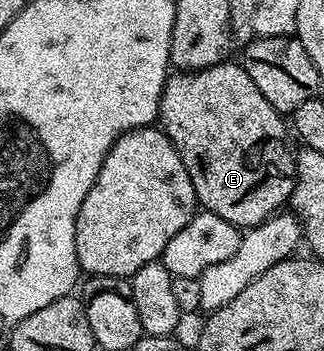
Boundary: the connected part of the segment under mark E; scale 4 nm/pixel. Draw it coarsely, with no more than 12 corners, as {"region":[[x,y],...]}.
{"region":[[243,63],[169,75],[159,127],[238,229],[289,203],[296,152]]}

